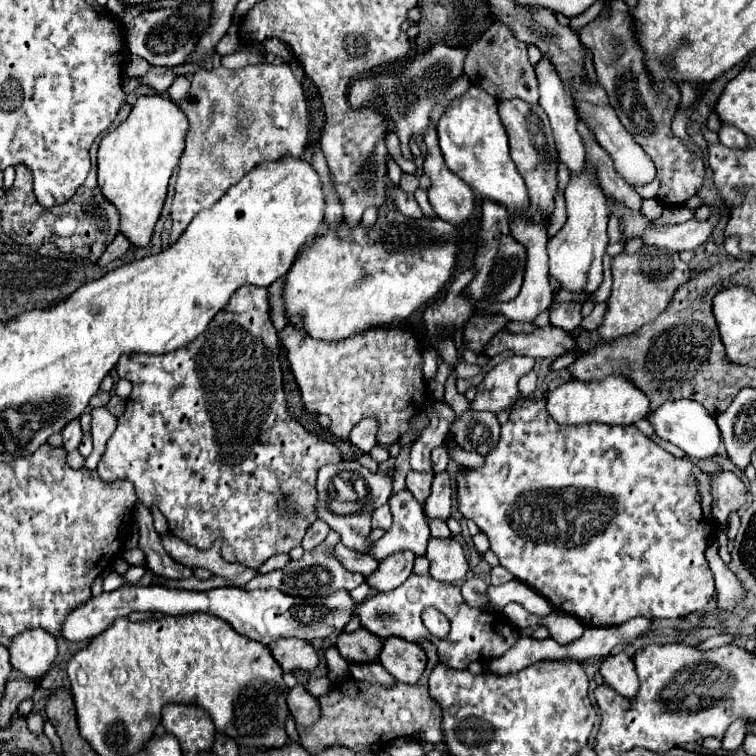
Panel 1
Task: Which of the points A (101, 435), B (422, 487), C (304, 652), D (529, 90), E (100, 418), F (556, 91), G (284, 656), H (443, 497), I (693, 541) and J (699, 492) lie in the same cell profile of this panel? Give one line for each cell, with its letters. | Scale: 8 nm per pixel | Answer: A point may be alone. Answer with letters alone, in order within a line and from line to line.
A E
B
C G
D
F
H
I J

